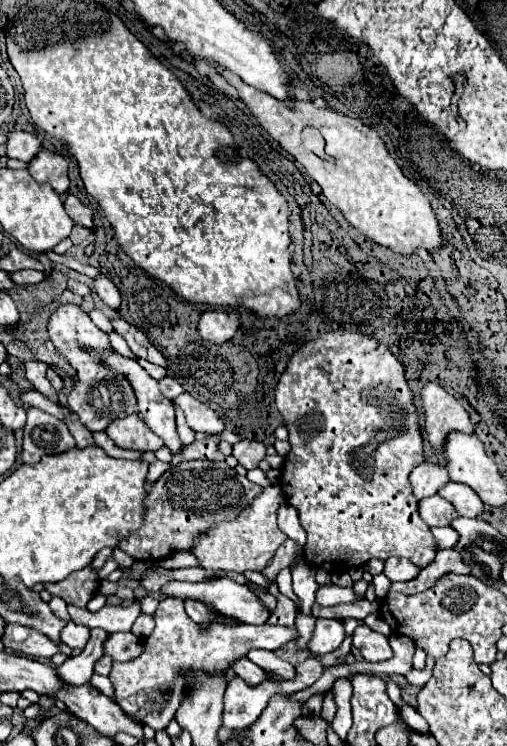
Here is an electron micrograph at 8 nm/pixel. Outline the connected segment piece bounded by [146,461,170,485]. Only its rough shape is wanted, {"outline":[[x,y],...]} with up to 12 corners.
{"outline":[[154,461],[148,467],[146,485],[152,485],[170,465]]}

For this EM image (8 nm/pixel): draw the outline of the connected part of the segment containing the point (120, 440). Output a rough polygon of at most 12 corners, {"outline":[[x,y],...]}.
{"outline":[[140,415],[112,421],[108,437],[122,449],[158,451],[164,441]]}

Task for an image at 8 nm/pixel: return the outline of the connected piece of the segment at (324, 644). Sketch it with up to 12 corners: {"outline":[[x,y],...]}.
{"outline":[[318,619],[306,649],[332,653],[346,637],[338,619]]}

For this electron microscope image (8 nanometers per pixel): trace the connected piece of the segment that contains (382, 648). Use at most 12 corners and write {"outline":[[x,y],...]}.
{"outline":[[366,625],[352,641],[370,663],[392,659],[388,637]]}

